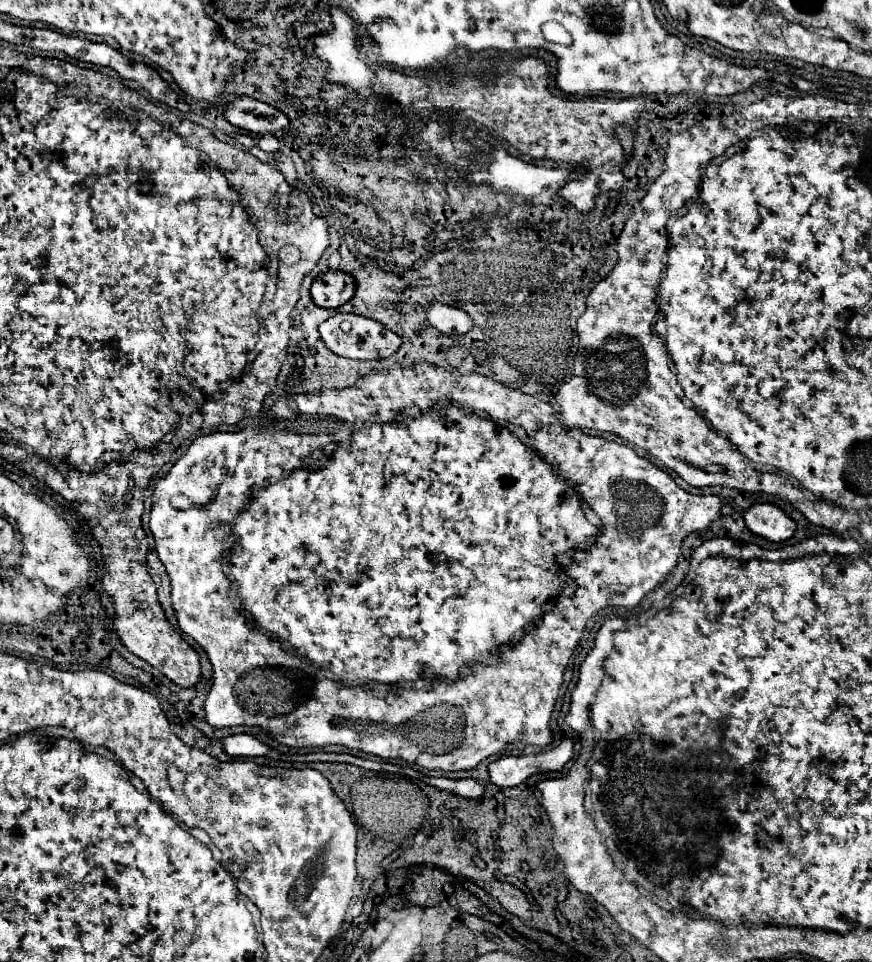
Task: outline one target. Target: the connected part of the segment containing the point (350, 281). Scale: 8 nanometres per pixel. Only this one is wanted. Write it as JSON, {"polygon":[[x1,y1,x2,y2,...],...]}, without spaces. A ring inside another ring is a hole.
{"polygon":[[328,271,314,279,312,283,312,299,316,305,326,309,336,309,352,299,356,291,354,277,342,271]]}

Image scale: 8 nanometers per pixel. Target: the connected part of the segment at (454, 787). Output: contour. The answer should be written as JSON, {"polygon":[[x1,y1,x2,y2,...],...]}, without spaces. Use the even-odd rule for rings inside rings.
{"polygon":[[442,777,440,785,438,785,438,789,450,791,450,793,460,795,460,797,470,797,470,799,476,799,484,793,484,787,474,779,446,779,446,777]]}

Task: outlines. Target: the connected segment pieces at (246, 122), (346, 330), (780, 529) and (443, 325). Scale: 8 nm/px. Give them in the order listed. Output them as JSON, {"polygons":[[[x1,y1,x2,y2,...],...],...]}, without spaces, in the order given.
{"polygons":[[[238,97,232,103,228,103,224,117,232,125,256,135,276,133,288,127,288,117,282,111,250,97]],[[338,313,338,315,330,317,328,321,324,321,320,325,320,335,332,353,336,353,340,357,348,357,348,359,360,359,360,361,390,357,392,353,398,351,398,347,402,343,400,337,394,331,390,331,386,325,382,325,374,319,356,315,356,313]],[[754,503,744,511,748,529,768,541,786,541,794,535,796,523,772,503]],[[446,303,428,305,426,307,426,321,428,321,428,325,436,327,444,335,468,333,472,329,472,321,462,309,450,307]]]}

